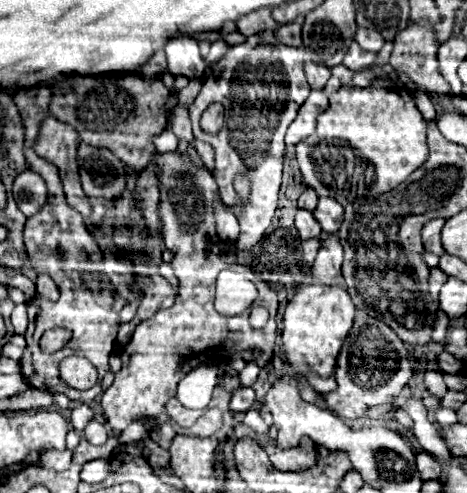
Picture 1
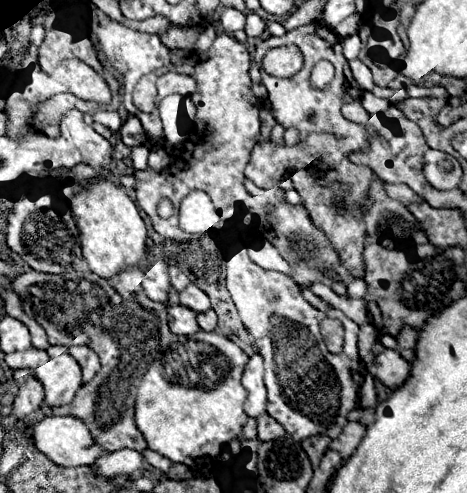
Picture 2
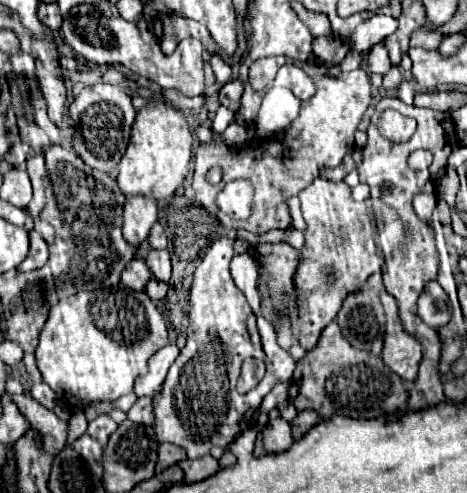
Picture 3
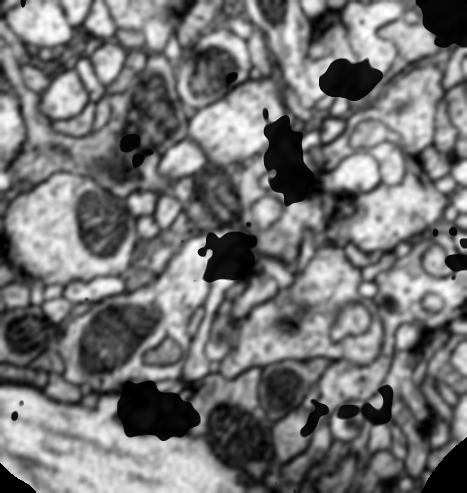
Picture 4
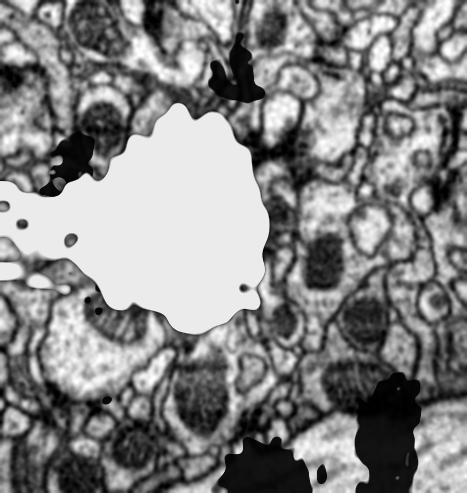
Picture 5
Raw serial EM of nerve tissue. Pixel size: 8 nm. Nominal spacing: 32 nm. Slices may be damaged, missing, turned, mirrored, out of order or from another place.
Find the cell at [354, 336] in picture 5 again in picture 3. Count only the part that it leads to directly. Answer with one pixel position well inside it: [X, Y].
[362, 320]

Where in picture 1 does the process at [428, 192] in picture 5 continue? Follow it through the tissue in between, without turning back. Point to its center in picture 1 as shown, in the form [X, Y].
[45, 289]

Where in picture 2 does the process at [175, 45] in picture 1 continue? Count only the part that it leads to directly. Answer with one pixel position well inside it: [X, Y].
[388, 366]

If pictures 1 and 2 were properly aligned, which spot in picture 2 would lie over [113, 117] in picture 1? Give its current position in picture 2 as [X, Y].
[416, 280]

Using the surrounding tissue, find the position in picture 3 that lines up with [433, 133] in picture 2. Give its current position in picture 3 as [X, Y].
[450, 273]

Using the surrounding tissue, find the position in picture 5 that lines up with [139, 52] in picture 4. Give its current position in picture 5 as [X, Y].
[35, 161]

